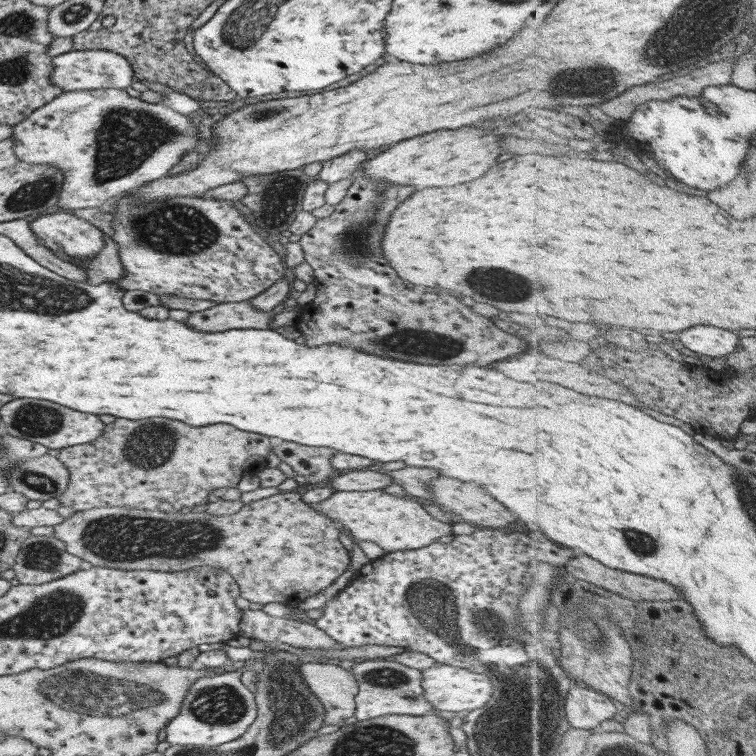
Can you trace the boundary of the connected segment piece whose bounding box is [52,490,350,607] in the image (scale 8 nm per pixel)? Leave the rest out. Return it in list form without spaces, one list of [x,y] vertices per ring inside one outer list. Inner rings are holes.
[[[300,490],[283,492],[249,502],[234,513],[215,516],[207,511],[190,510],[171,513],[157,510],[129,509],[123,506],[95,507],[75,511],[52,526],[54,537],[65,543],[66,552],[77,556],[93,567],[135,571],[151,569],[159,572],[187,571],[198,566],[209,566],[227,572],[235,580],[240,596],[250,603],[279,602],[295,606],[307,596],[313,596],[348,569],[350,556],[341,545],[331,519],[301,502]]]

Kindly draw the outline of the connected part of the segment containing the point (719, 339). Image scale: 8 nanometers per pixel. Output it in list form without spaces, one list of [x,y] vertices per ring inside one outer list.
[[[693,326],[679,334],[680,342],[689,350],[704,354],[705,356],[718,357],[731,355],[739,350],[739,336],[734,331],[713,328],[713,326]]]

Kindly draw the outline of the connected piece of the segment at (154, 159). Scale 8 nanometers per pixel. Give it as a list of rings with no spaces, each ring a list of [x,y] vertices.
[[[103,88],[91,91],[65,91],[35,108],[27,118],[11,125],[13,153],[21,161],[36,166],[53,165],[59,168],[63,182],[54,207],[77,210],[109,205],[149,181],[164,177],[185,151],[196,149],[199,141],[193,124],[195,116],[179,114],[161,103],[147,103],[130,97],[119,88]]]

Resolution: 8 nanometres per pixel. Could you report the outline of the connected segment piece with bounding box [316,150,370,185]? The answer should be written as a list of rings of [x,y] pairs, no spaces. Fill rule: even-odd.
[[[361,150],[345,152],[341,156],[335,156],[331,160],[321,162],[321,169],[316,176],[328,185],[337,182],[337,180],[343,180],[343,178],[353,177],[355,170],[359,168],[359,164],[366,160],[369,155],[370,153]]]

